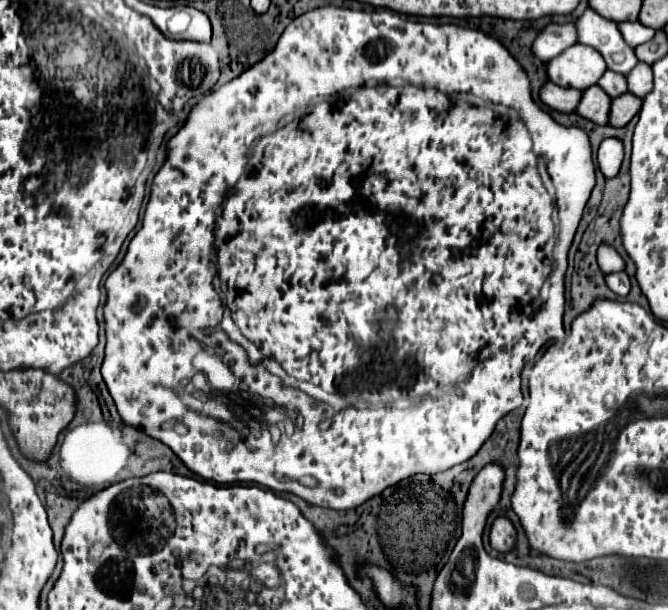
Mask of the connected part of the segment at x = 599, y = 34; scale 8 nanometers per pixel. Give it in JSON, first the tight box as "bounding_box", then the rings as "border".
{"bounding_box":[576,9,636,75],"border":[[[586,9],[576,21],[576,27],[578,43],[594,47],[604,57],[608,69],[628,75],[628,71],[636,67],[636,53],[632,47],[628,47],[628,43],[624,43],[624,37],[620,37],[618,23],[604,19],[592,9]]]}

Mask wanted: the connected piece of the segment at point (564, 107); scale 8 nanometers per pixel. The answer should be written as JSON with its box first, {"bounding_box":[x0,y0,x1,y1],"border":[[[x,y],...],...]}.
{"bounding_box":[540,81,582,113],"border":[[[550,81],[540,91],[540,99],[548,107],[552,107],[552,109],[556,109],[560,113],[574,113],[576,107],[578,107],[578,103],[580,103],[580,95],[582,95],[580,89],[558,87],[558,85],[550,83]]]}

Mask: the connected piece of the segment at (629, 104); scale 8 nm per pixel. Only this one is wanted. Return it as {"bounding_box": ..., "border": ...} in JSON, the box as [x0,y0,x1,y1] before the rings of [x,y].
{"bounding_box":[610,93,642,127],"border":[[[626,93],[616,99],[612,99],[612,109],[610,109],[610,125],[612,127],[624,127],[630,123],[630,119],[640,111],[642,99]]]}

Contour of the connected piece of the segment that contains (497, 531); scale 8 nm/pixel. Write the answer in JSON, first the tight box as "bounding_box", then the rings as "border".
{"bounding_box":[490,517,516,553],"border":[[[498,517],[490,529],[490,545],[500,553],[508,553],[516,547],[516,529],[508,517]]]}

